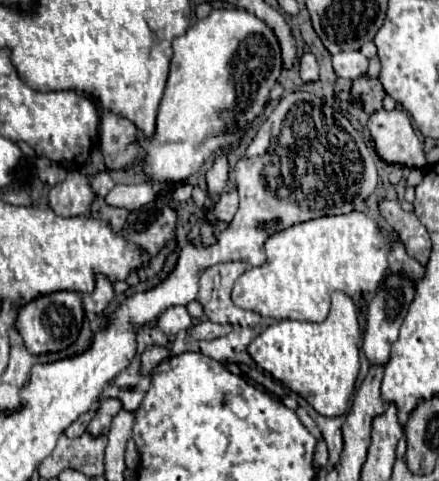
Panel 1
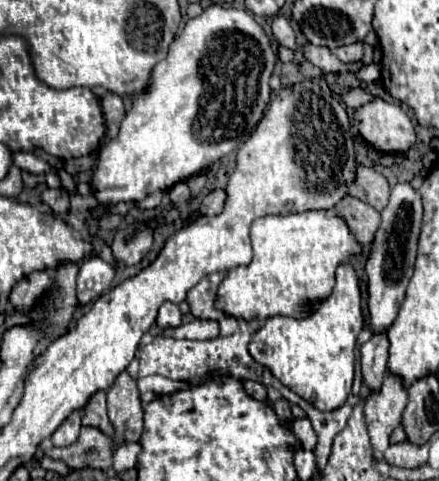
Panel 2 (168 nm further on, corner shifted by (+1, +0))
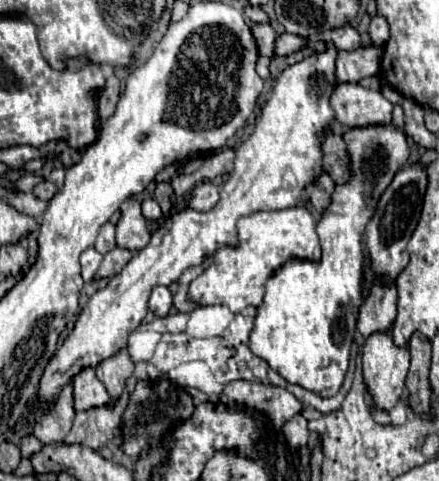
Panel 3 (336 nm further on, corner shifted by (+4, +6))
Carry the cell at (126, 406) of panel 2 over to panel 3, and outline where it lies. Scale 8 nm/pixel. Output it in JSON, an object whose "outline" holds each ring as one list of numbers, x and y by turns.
{"outline":[[121,349,115,357,109,357,107,361,101,361,97,371,97,379,105,385,107,393,113,399,119,399,125,391,127,379,133,375,133,361,127,355,127,349]]}

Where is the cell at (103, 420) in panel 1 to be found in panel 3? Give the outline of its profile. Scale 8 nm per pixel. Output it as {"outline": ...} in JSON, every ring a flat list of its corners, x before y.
{"outline":[[83,369,83,373,75,375,71,385,75,389,75,409,77,411,87,411,87,409,93,409,93,407,113,405,107,389,95,377,93,369]]}

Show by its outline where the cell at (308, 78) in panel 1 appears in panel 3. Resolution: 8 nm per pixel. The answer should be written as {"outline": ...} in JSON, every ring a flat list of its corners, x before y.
{"outline":[[253,25,253,33,257,39,259,53,263,57,271,59,275,53,275,39,277,39,277,33,273,31,273,27,271,25]]}

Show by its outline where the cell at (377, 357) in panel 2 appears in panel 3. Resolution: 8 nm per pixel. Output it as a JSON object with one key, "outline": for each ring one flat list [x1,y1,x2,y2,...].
{"outline":[[373,285,371,295,361,305,357,331,367,339,377,331,389,331,395,321,397,289,395,285]]}

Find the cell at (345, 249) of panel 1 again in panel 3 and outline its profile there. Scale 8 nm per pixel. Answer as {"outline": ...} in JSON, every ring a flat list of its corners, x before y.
{"outline":[[291,207,281,211,255,211,239,219,239,249,219,249,219,253,215,253,215,257,211,259,209,269,205,269,189,285,189,297,197,305,227,305,231,313,241,313,245,307,259,307,263,303,265,283,277,271,277,267,283,267,291,259,307,259,307,261,321,259,321,247,315,227,317,221,313,219,307,207]]}

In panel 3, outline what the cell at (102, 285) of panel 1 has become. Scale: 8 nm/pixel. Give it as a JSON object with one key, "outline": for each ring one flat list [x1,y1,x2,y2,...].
{"outline":[[93,247,87,249,87,251,81,255,81,277,83,277,85,283,89,283,89,281,95,279,97,269,99,269,99,265,101,265,101,259,103,259,103,255,97,253]]}

